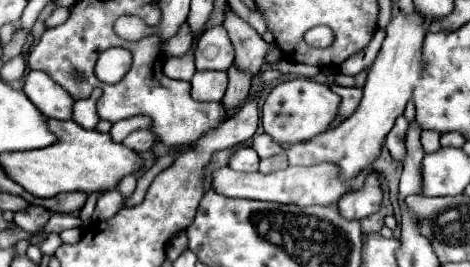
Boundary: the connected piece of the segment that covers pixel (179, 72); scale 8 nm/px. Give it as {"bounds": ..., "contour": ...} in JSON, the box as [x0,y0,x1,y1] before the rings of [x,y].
{"bounds":[164,36,200,80],"contour":[[[195,36],[192,41],[190,52],[186,52],[184,56],[178,58],[166,58],[164,60],[164,74],[168,78],[176,78],[176,80],[190,80],[196,72],[194,68],[194,48],[198,43],[200,36]]]}

